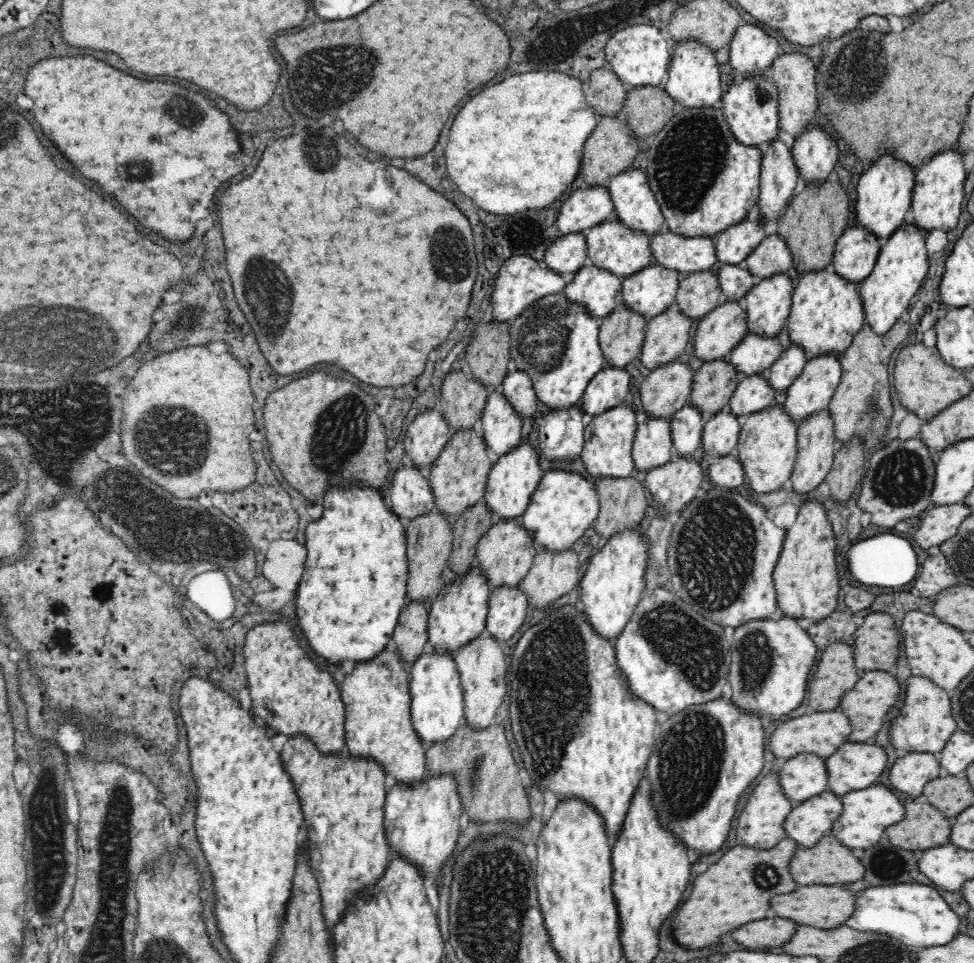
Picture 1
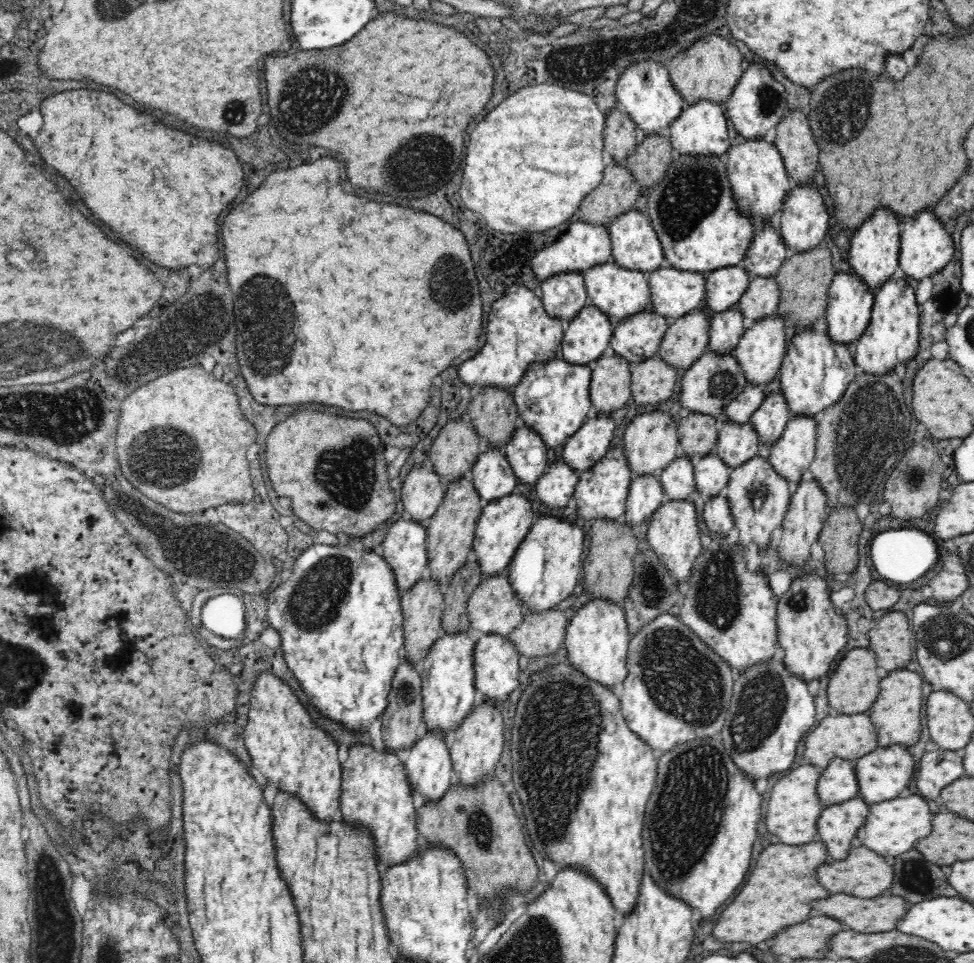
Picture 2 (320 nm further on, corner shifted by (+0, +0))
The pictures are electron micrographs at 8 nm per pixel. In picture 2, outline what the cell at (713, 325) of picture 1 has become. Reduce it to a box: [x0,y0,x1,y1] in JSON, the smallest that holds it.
[679,350,747,418]

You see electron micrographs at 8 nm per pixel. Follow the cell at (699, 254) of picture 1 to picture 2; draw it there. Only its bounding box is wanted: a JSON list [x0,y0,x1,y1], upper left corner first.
[648,267,705,322]

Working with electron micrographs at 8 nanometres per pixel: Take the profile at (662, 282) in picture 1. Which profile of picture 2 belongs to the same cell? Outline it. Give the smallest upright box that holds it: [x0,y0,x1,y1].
[609,309,669,365]

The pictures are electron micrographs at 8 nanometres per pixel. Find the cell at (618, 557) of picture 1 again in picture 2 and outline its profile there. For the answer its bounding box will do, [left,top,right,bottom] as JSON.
[564,599,630,692]

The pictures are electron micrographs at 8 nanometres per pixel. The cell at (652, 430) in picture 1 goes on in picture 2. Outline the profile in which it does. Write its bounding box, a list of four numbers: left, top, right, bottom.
[624,475,666,528]

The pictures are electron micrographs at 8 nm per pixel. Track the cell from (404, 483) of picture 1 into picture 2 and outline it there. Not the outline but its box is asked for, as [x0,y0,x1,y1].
[382,517,427,598]

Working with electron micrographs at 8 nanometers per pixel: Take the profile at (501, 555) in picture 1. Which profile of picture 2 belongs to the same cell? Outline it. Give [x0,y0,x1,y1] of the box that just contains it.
[467,573,525,637]

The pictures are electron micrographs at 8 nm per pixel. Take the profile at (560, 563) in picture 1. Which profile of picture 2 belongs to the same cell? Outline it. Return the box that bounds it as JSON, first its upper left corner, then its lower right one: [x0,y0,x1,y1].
[508,607,569,660]

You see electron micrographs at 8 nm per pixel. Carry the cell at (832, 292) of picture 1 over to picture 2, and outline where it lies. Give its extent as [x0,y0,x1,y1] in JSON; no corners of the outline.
[780,329,861,418]

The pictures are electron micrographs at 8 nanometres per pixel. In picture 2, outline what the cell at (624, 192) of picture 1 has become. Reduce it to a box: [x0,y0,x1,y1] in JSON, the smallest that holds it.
[609,209,667,274]

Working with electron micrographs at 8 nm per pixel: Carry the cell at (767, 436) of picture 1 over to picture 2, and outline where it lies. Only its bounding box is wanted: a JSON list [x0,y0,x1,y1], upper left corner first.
[723,457,791,552]

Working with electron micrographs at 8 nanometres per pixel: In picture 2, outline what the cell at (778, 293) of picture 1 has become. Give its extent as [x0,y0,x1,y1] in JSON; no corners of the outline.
[732,314,789,391]

